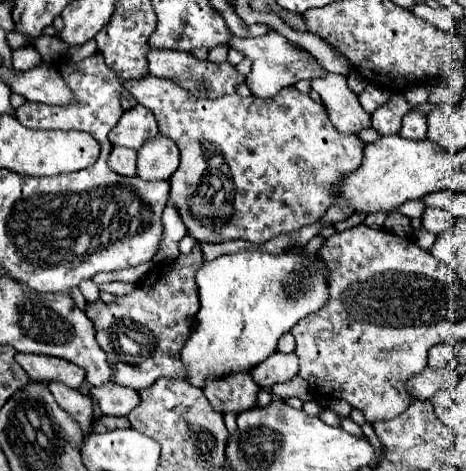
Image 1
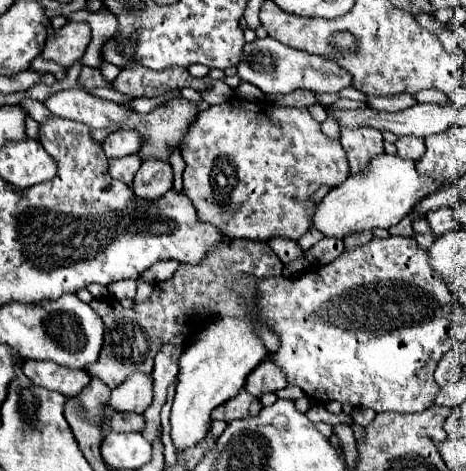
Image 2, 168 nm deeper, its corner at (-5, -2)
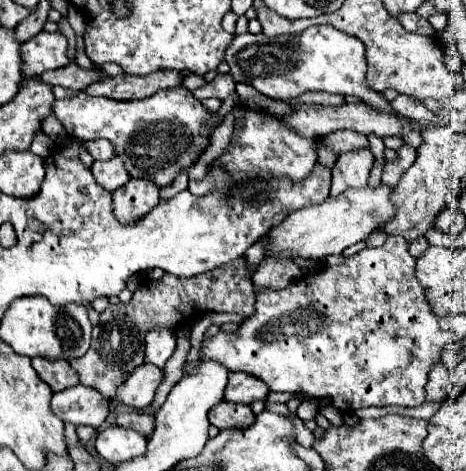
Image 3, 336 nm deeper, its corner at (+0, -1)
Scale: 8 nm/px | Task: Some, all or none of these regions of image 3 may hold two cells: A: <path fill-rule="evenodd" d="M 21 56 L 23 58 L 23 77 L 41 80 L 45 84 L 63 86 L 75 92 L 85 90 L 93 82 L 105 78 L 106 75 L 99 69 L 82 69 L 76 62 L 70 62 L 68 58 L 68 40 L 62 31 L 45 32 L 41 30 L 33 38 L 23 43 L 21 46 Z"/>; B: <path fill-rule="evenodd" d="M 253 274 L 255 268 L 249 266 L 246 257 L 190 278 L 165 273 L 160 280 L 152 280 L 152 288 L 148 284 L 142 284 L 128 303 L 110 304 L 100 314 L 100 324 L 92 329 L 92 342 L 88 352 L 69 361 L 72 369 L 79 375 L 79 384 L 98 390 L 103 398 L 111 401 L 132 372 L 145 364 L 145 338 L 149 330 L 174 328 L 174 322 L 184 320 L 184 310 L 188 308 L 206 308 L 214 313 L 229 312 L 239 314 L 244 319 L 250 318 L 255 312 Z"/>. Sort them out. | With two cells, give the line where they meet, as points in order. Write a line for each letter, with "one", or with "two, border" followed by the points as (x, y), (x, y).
A: two, border (71, 63), (55, 69), (47, 69), (32, 78)
B: one

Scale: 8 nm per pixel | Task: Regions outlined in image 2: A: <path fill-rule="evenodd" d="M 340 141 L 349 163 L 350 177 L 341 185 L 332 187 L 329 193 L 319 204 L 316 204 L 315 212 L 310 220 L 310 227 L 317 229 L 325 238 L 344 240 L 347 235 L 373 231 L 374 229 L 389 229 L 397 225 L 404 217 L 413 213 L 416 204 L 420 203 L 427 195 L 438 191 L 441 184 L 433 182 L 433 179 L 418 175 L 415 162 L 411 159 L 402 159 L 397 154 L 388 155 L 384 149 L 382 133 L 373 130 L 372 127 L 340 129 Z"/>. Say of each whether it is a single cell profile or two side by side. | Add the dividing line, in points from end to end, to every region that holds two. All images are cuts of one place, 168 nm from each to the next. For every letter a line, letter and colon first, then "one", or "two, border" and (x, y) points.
A: two, border (384, 152), (378, 154), (359, 173), (350, 175)

